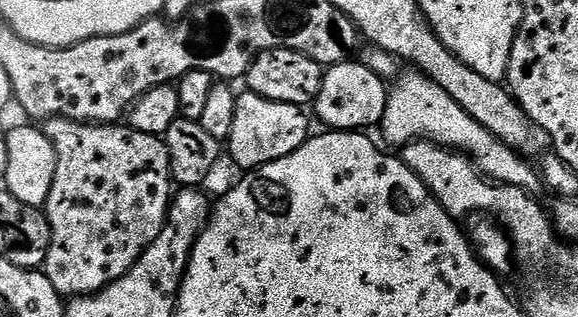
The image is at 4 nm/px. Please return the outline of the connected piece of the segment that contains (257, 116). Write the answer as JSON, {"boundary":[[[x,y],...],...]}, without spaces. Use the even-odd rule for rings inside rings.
{"boundary":[[[240,94],[237,98],[237,113],[233,113],[233,133],[225,140],[225,151],[244,172],[264,167],[269,161],[289,157],[301,145],[306,143],[312,134],[312,120],[307,120],[308,112],[297,105],[281,101],[269,101],[260,95]]]}

